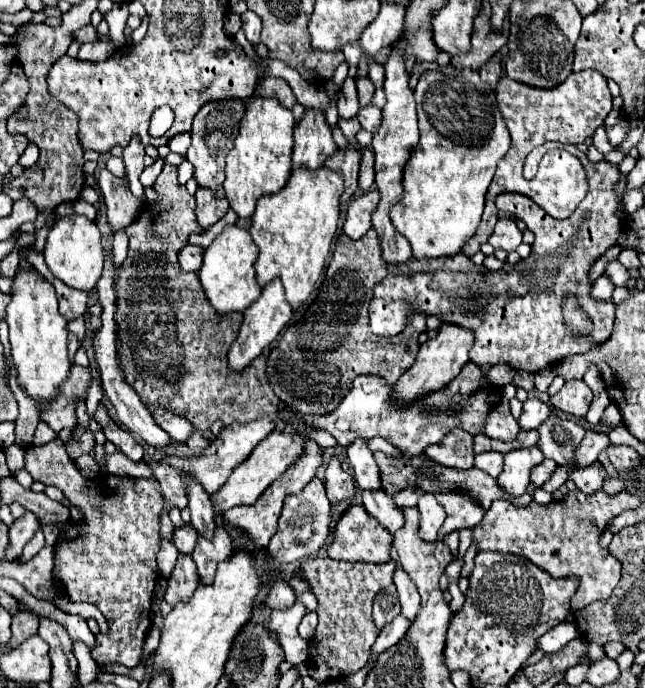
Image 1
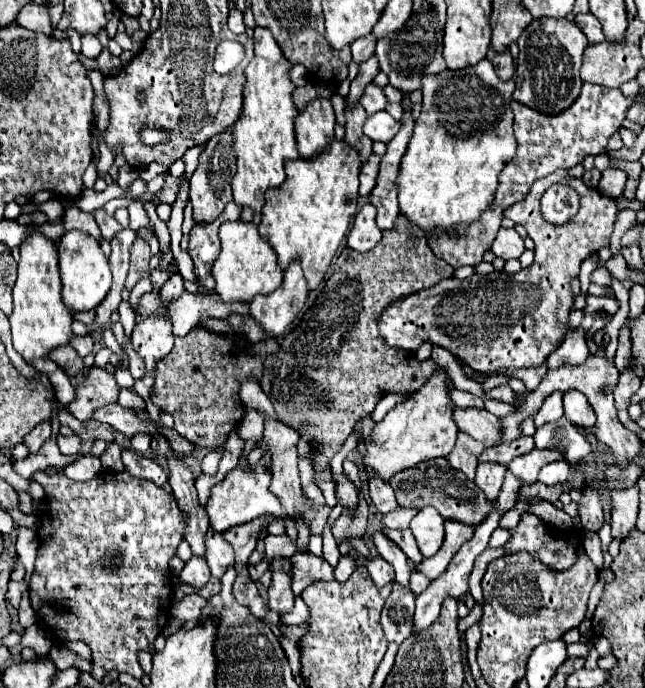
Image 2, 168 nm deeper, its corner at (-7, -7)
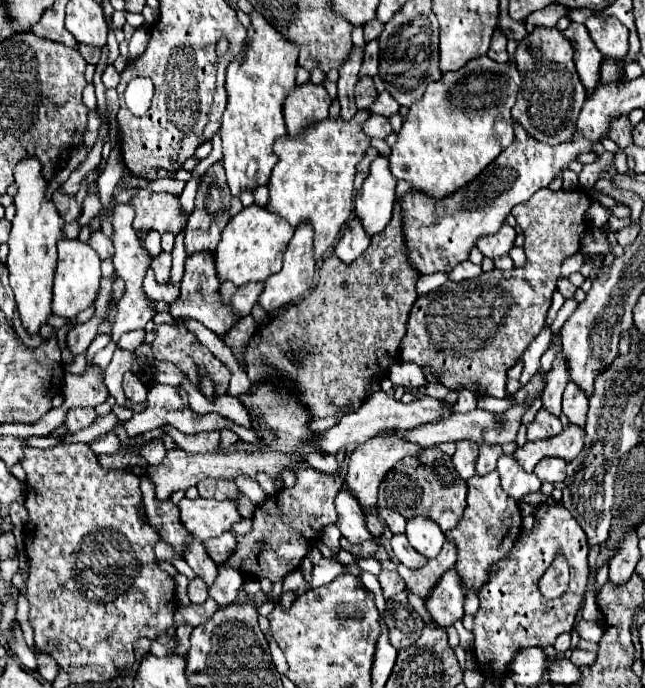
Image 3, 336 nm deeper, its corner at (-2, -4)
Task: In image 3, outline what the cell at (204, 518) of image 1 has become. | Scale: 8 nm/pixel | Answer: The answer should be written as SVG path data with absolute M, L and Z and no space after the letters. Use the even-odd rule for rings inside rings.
M220 565L218 577L216 577L214 585L208 589L208 595L212 599L216 599L216 603L220 607L228 607L230 603L236 603L238 589L242 583L244 583L244 579L236 569L232 569L228 565Z

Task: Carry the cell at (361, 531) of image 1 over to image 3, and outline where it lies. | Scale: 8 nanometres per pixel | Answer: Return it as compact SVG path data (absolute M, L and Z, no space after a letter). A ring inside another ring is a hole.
M382 571L378 575L380 583L382 583L382 591L384 591L384 597L390 599L394 595L398 595L400 591L406 591L406 585L402 581L402 577L396 573L396 571Z

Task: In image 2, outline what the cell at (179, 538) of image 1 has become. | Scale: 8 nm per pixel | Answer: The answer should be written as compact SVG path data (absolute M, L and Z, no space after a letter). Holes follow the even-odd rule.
M191 556L191 560L185 562L185 568L181 570L179 578L181 578L181 582L187 582L195 588L201 588L211 578L211 572L207 570L207 560Z

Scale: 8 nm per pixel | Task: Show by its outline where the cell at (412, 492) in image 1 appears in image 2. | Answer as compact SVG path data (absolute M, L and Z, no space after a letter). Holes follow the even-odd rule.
M397 508L397 510L393 510L391 514L385 514L385 516L383 516L381 526L405 530L405 528L409 528L409 522L411 522L411 518L413 518L417 512L419 512L419 510L415 510L415 508Z

